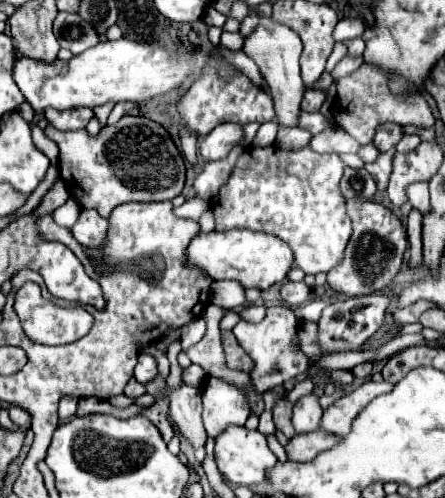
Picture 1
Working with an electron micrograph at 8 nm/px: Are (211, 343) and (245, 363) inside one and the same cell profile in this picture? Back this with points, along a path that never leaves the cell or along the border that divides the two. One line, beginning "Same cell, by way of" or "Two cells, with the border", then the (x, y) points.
Two cells, with the border (222, 332), (221, 343), (224, 348), (228, 368), (241, 370), (248, 374)

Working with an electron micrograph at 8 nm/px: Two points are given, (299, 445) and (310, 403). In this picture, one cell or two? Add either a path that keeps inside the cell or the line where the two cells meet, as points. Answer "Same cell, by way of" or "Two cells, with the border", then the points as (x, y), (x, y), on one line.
Two cells, with the border (296, 433), (306, 433), (320, 430)

